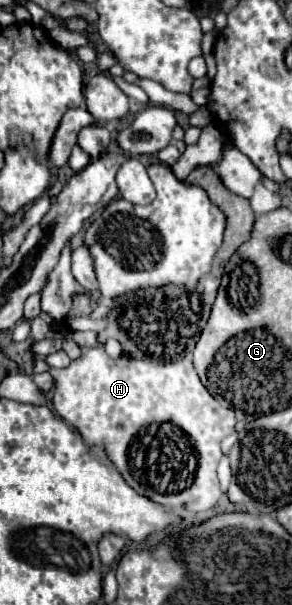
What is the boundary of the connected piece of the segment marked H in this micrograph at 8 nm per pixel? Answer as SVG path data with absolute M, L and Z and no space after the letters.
M97 345L71 361L65 369L51 369L55 379L53 407L65 423L75 427L85 443L103 445L123 479L141 495L161 503L167 509L185 507L189 511L207 511L221 497L217 463L221 459L221 441L235 431L233 409L219 405L199 381L193 363L183 359L169 365L129 359L127 355L111 359L103 345Z

